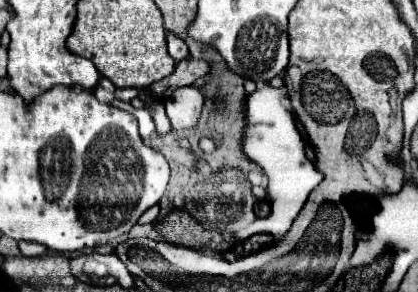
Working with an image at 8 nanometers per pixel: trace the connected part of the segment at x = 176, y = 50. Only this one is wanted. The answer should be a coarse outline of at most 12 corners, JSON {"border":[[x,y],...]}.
{"border":[[167,33],[169,55],[175,63],[189,59],[187,45]]}

